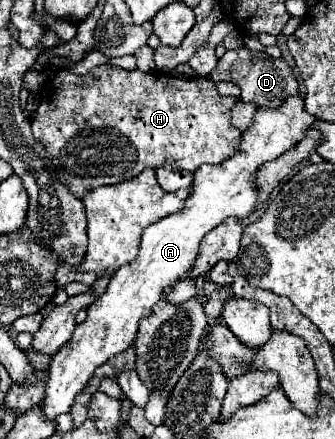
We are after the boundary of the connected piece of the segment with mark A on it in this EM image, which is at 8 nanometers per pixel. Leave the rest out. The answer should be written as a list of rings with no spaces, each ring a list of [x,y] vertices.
[[[289,97],[279,109],[257,109],[253,125],[243,131],[241,149],[235,157],[217,163],[217,165],[201,165],[193,177],[191,195],[185,201],[185,207],[173,215],[163,217],[155,225],[149,225],[143,231],[143,241],[137,257],[117,269],[111,277],[107,291],[95,299],[95,303],[87,309],[85,323],[77,325],[73,337],[57,351],[51,359],[49,381],[45,387],[45,397],[41,401],[43,417],[53,421],[61,413],[69,413],[75,397],[83,393],[95,369],[101,367],[111,357],[123,353],[137,335],[137,325],[141,317],[147,317],[153,305],[161,299],[161,291],[167,285],[173,285],[181,273],[189,271],[197,257],[197,249],[203,237],[221,225],[229,217],[245,219],[255,211],[257,203],[257,187],[253,185],[253,177],[257,169],[287,153],[301,137],[305,129],[313,125],[315,117],[303,111],[301,97]]]

